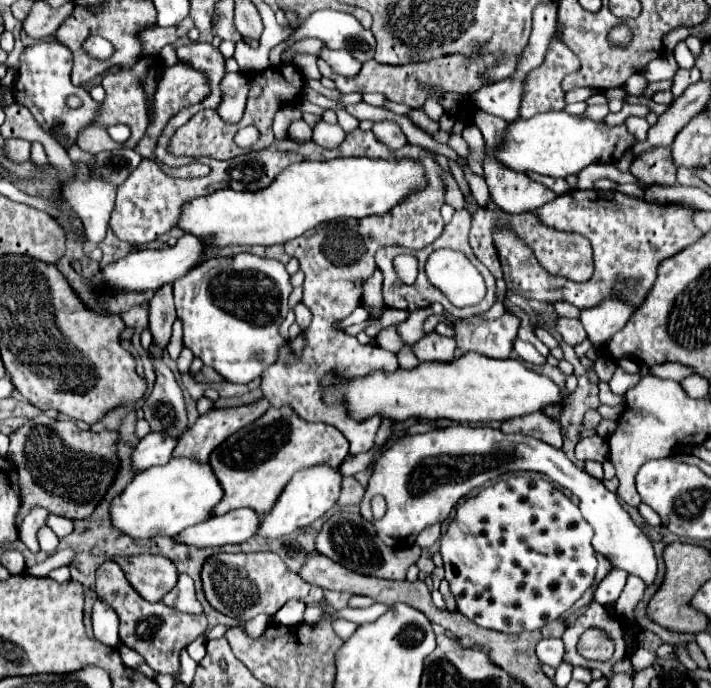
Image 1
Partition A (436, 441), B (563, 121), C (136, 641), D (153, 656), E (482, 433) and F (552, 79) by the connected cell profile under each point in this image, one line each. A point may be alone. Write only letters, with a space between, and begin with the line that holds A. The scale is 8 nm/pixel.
A E
B
C D
F

